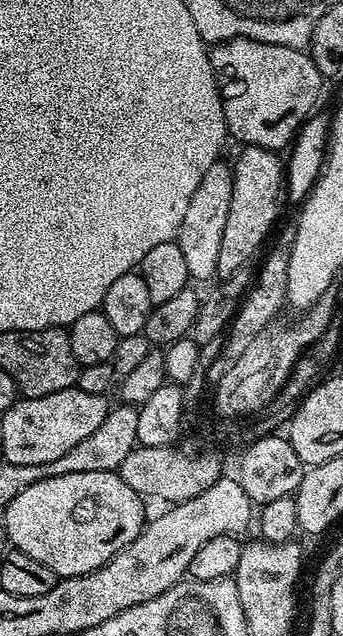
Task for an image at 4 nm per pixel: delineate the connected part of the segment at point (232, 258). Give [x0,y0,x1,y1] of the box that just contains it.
[217,146,285,277]

